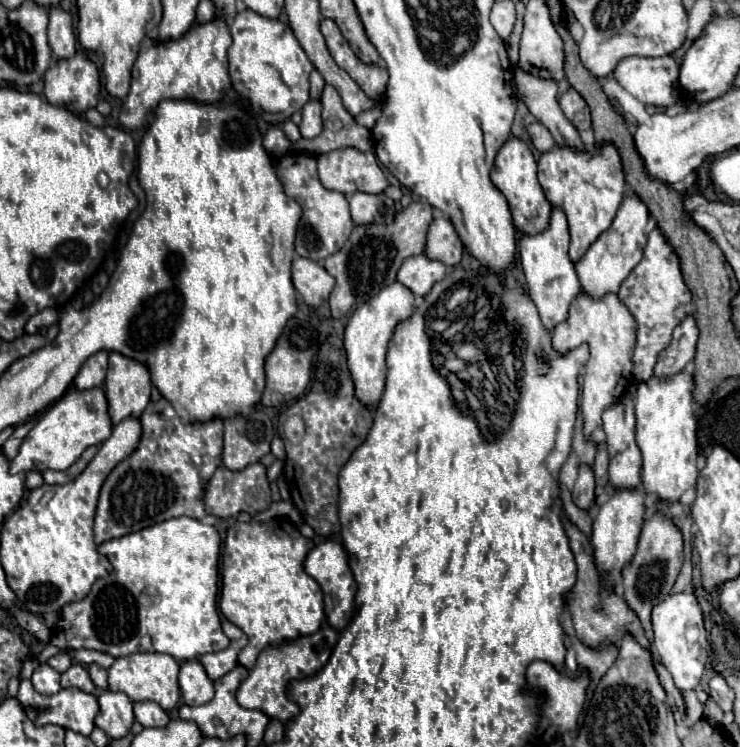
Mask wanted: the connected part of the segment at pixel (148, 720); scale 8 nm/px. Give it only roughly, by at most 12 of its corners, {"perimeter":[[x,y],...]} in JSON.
{"perimeter":[[137,702],[135,720],[165,728],[171,718],[153,702]]}

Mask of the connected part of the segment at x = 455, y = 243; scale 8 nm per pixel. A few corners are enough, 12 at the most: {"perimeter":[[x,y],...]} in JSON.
{"perimeter":[[441,212],[427,230],[425,256],[457,266],[463,244]]}

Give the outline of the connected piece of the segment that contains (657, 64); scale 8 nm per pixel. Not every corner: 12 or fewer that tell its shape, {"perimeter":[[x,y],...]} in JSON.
{"perimeter":[[629,56],[615,80],[643,104],[675,104],[679,64]]}

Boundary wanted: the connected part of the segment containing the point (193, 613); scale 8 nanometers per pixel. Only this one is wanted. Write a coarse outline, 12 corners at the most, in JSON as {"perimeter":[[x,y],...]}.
{"perimeter":[[171,518],[101,544],[113,582],[49,644],[191,660],[227,648],[217,528]]}

